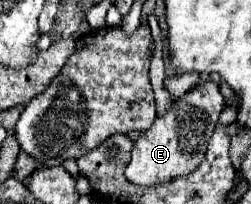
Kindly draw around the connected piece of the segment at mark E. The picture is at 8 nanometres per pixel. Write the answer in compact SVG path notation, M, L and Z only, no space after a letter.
M211 80L183 94L181 102L175 102L165 116L155 118L153 126L139 136L131 152L131 162L125 168L125 178L137 186L161 186L179 176L191 174L207 152L209 138L215 130L223 106L225 98Z

